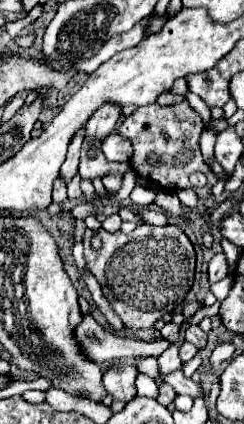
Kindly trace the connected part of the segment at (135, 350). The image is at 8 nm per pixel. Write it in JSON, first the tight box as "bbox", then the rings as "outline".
{"bbox":[75,314,169,364],"outline":[[[85,314],[81,324],[75,328],[75,340],[91,362],[99,364],[105,360],[115,358],[135,358],[135,356],[159,356],[169,348],[167,340],[155,340],[155,342],[141,342],[131,340],[123,336],[115,336],[107,330],[103,330],[91,314]]]}

